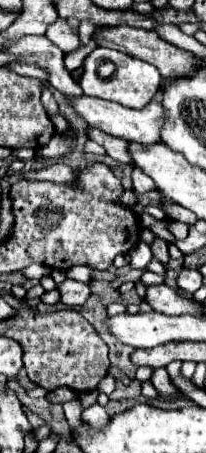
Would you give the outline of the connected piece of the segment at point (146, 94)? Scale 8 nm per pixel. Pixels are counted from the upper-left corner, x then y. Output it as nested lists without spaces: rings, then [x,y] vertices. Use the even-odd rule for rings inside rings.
[[[95,49],[83,63],[83,77],[79,81],[81,89],[91,95],[91,97],[99,97],[99,99],[107,99],[107,101],[115,101],[115,103],[121,103],[125,107],[131,107],[131,109],[143,109],[151,99],[153,95],[159,91],[161,87],[161,75],[157,73],[157,67],[141,61],[141,59],[133,59],[125,53],[117,53],[113,49]],[[111,61],[115,65],[115,71],[109,79],[103,79],[99,77],[99,67],[103,63]]]

